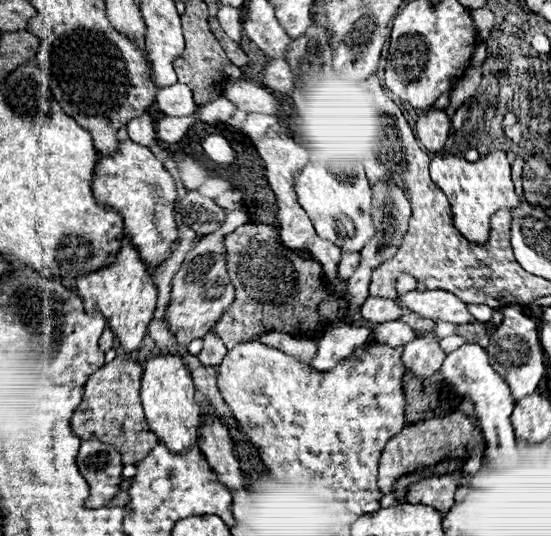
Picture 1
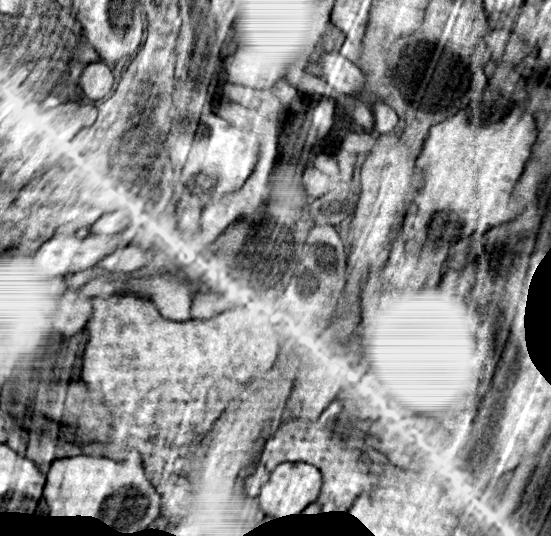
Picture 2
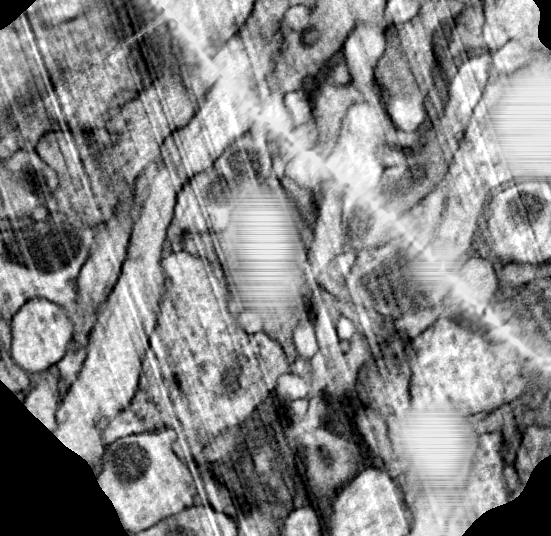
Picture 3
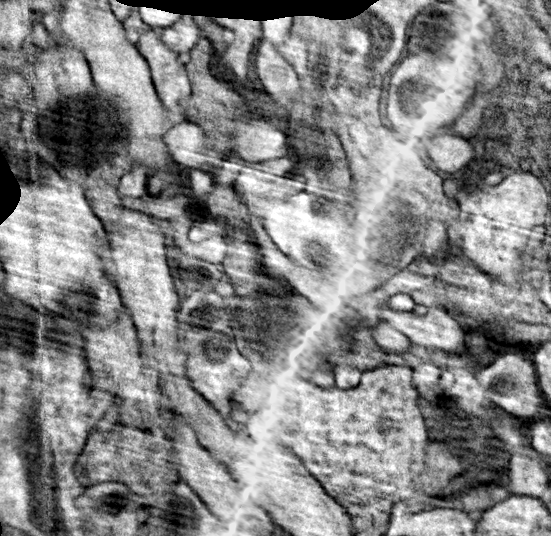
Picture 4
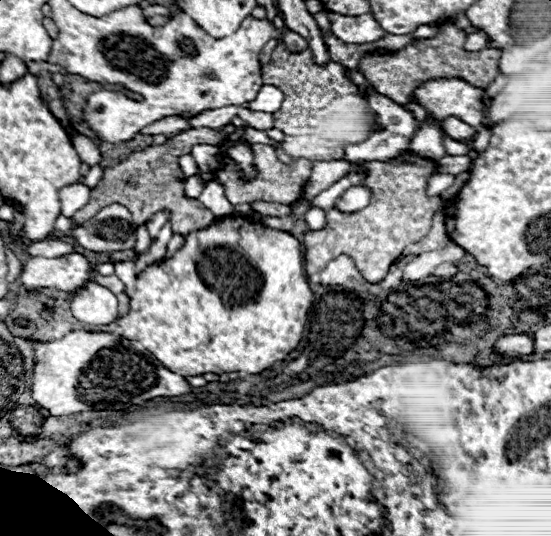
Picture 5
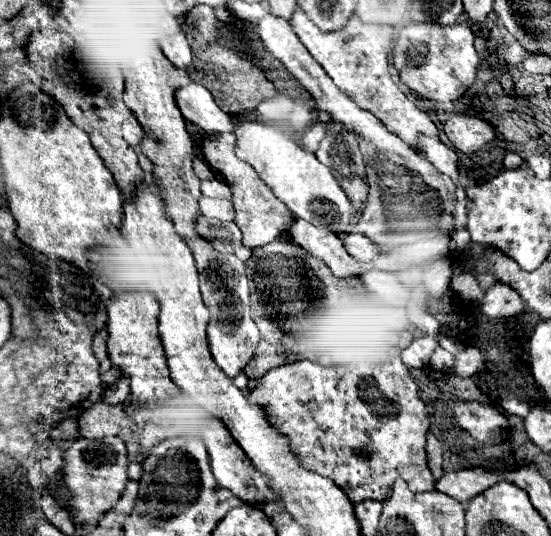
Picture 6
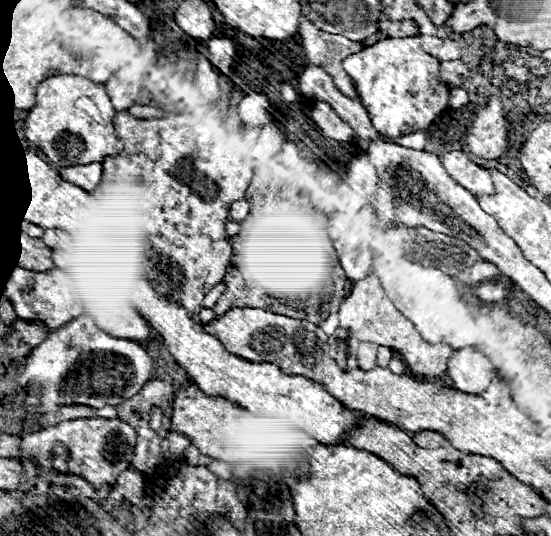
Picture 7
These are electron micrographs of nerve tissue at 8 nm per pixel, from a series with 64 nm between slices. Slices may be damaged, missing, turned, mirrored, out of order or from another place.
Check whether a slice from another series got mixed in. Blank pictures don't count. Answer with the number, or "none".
5

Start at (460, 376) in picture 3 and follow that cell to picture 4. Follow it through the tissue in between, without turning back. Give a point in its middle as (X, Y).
(492, 228)

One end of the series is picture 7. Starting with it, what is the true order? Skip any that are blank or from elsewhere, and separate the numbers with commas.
7, 6, 3, 4, 2, 1

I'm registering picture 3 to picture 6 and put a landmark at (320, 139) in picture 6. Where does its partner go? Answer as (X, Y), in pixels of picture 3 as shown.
(401, 166)

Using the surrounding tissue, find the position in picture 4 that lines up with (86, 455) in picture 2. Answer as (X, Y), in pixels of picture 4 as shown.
(436, 507)

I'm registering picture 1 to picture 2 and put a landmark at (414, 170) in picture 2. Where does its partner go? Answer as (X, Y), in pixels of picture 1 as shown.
(108, 189)

